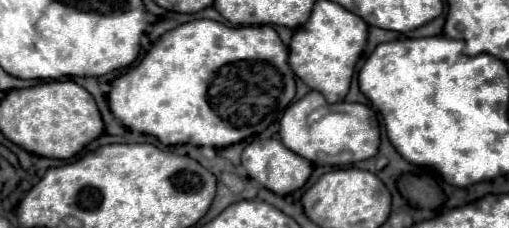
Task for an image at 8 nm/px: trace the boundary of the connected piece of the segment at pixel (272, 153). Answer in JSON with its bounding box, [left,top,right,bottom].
[242,139,312,195]

